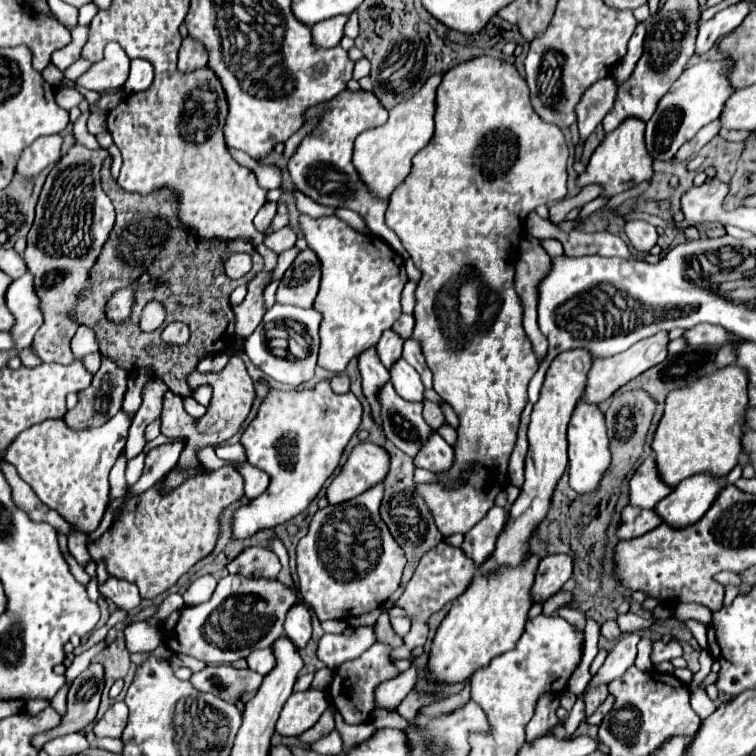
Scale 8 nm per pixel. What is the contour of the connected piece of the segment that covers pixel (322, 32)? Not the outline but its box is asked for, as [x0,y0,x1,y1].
[311,16,349,48]

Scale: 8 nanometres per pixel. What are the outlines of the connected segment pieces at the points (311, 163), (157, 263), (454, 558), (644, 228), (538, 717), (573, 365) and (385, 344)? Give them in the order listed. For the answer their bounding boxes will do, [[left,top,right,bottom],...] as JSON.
[[289,90,407,258],[73,156,263,396],[391,542,477,660],[625,220,657,252],[527,694,559,742],[479,350,593,574],[375,330,403,370]]

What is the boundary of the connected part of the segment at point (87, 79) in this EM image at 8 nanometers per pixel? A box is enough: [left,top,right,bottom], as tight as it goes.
[77,42,129,94]

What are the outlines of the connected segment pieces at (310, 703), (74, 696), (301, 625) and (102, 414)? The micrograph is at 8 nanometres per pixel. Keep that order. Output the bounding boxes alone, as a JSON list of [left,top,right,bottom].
[[275,690,327,736],[31,662,105,750],[285,602,312,648],[65,362,127,428]]

